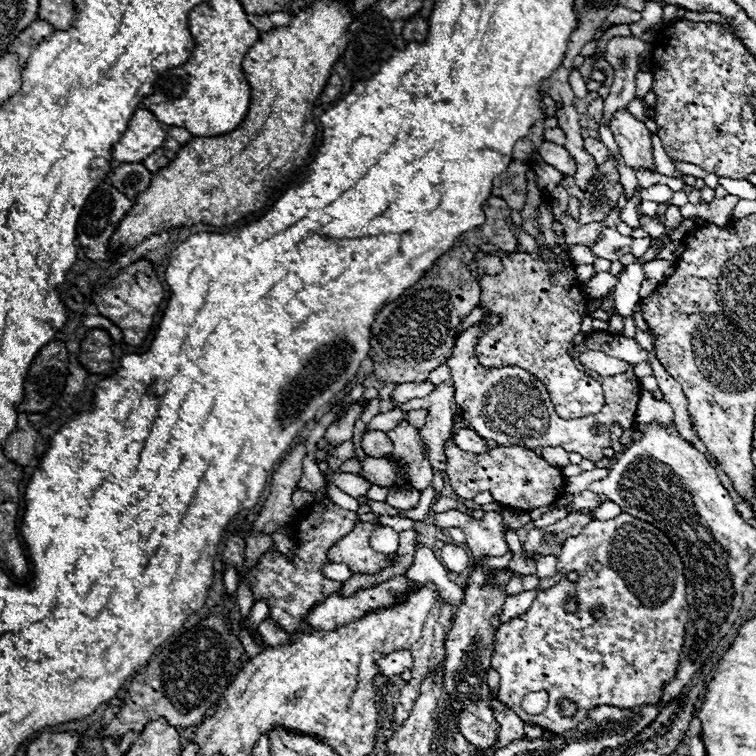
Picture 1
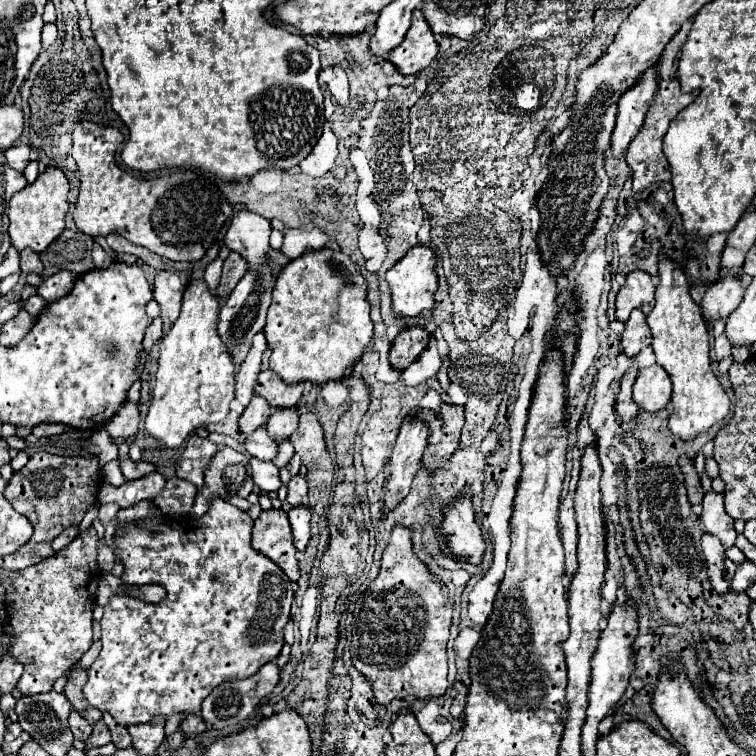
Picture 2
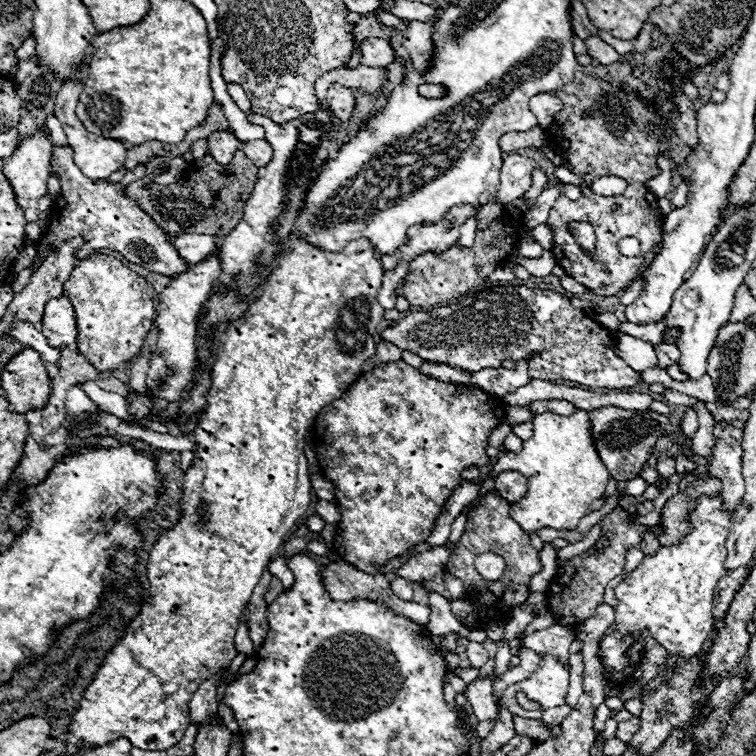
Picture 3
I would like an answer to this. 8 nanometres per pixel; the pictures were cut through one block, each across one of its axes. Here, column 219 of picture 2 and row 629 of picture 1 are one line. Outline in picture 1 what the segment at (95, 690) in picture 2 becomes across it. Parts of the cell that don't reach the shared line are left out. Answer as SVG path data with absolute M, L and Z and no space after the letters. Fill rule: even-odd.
M622 512L612 520L592 520L582 534L568 538L562 546L556 568L558 572L576 572L578 580L560 580L556 586L542 590L536 604L532 604L524 616L502 624L494 636L492 668L500 674L500 700L526 724L536 724L554 734L576 728L588 718L588 712L598 706L630 710L656 706L662 698L662 686L676 676L688 622L684 564L676 546L662 530ZM568 596L576 596L578 610L574 614L564 610ZM596 604L602 604L604 608L604 618L600 620L590 614L590 608ZM540 690L548 692L548 708L542 714L524 712L520 706L522 698ZM560 698L570 698L578 704L578 714L572 720L560 714Z

